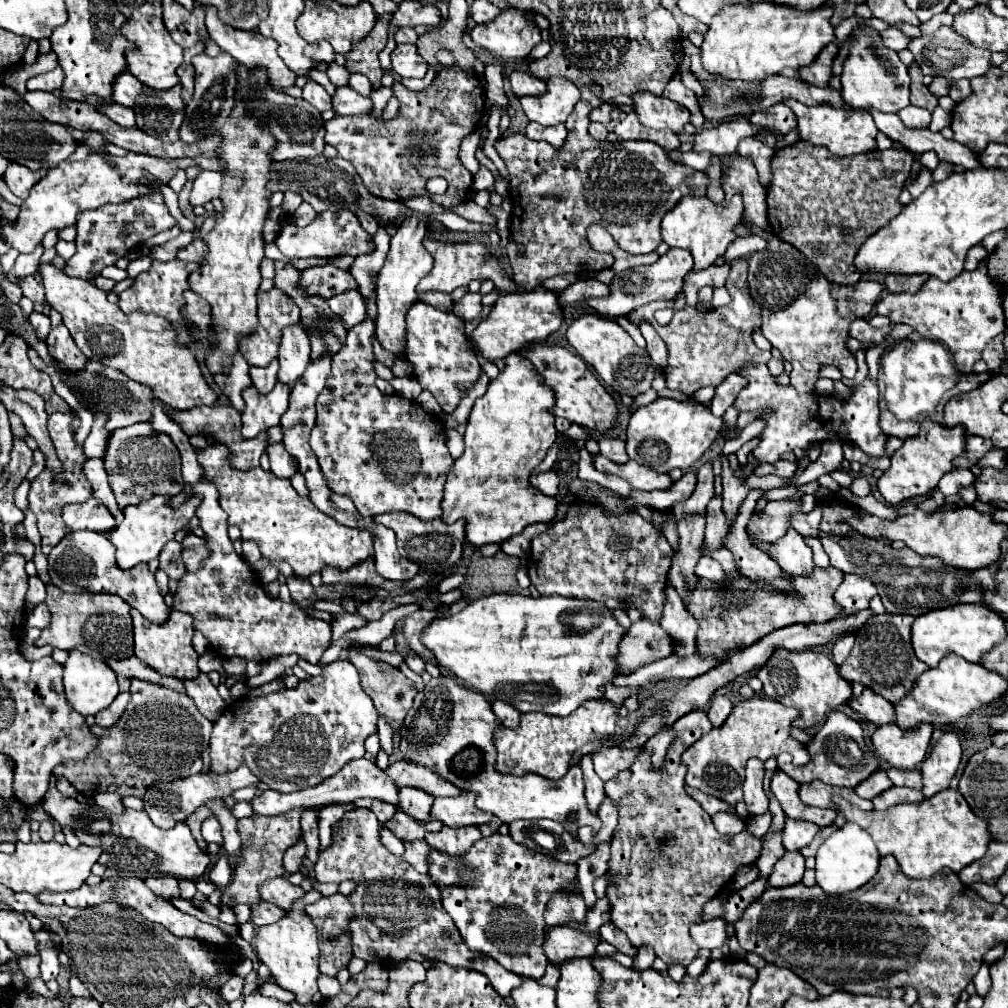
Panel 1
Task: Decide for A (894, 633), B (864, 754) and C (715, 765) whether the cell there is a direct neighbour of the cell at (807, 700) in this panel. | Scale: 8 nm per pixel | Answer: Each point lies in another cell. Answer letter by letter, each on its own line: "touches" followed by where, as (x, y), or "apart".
A: touches (843, 677)
B: touches (827, 718)
C: touches (784, 705)

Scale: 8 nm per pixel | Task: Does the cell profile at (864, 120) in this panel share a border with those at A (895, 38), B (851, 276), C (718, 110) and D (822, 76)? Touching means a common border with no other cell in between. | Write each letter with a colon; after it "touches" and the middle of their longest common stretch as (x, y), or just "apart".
A: apart
B: touches (834, 153)
C: touches (813, 105)
D: apart

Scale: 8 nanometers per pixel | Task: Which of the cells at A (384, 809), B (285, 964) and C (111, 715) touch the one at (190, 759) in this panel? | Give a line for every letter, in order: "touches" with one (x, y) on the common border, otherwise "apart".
A: apart
B: apart
C: touches (120, 717)

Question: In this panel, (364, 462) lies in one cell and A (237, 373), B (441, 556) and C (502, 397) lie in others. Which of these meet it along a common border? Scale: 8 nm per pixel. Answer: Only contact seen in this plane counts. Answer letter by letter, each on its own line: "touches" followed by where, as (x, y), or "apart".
A: apart
B: touches (423, 518)
C: touches (443, 489)

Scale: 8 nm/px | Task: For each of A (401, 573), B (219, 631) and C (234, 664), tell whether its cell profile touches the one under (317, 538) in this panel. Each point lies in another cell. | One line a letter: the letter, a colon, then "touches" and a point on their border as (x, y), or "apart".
A: touches (373, 543)
B: touches (215, 487)
C: apart

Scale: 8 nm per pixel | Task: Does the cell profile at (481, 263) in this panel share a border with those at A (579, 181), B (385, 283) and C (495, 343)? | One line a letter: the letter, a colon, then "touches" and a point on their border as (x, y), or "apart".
A: touches (515, 283)
B: touches (432, 264)
C: touches (509, 292)

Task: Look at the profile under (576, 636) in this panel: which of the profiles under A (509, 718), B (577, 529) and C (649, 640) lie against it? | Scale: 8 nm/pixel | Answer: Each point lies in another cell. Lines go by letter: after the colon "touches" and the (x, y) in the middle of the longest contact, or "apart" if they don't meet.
A: touches (507, 703)
B: touches (580, 598)
C: touches (618, 652)

